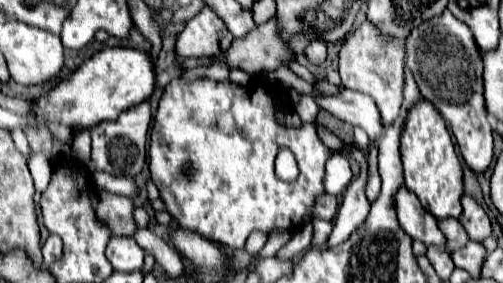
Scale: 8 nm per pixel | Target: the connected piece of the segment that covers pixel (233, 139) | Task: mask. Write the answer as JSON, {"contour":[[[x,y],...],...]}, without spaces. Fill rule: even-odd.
{"contour":[[[199,77],[191,83],[175,79],[165,87],[153,117],[149,171],[155,187],[159,189],[161,201],[183,229],[199,231],[203,237],[225,247],[243,249],[251,231],[295,231],[299,225],[309,221],[309,211],[315,205],[315,197],[323,193],[323,175],[329,149],[319,141],[311,123],[305,123],[301,129],[291,129],[277,123],[273,117],[273,103],[275,99],[263,81],[237,85],[231,81],[215,83],[213,79]],[[279,147],[289,147],[299,163],[301,173],[293,183],[277,179],[273,171],[273,161]]]}

